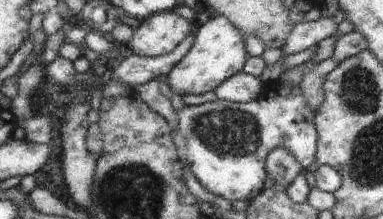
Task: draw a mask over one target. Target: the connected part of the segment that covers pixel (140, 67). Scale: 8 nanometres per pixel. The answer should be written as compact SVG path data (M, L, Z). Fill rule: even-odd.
M188 34L171 53L159 57L141 57L126 52L117 61L118 66L105 77L112 77L133 88L138 84L146 84L162 74L168 74L169 70L172 70L172 67L192 48L194 39L194 34Z

